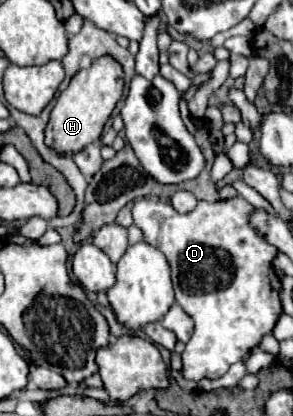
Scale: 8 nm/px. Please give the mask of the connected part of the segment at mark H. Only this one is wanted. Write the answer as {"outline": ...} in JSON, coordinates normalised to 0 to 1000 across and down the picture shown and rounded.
{"outline":[[[379,132],[324,142],[317,156],[297,166],[270,166],[249,180],[235,209],[201,228],[174,267],[174,286],[154,315],[160,349],[188,353],[201,368],[249,373],[256,363],[283,358],[297,344],[331,339],[379,267],[392,262],[399,243],[420,233],[420,214],[427,214],[420,161]]]}

